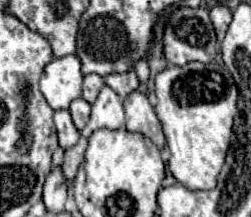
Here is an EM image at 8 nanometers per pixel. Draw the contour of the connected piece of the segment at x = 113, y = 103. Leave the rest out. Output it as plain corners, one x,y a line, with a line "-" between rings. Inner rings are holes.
107,85
101,89
97,101
93,103
93,111
91,111
91,119
85,125
85,129
81,131
83,137
91,137
93,131
97,129
121,129
125,125
125,111
123,111
123,99
113,93
113,89
109,89

